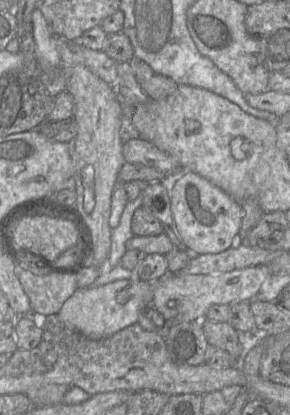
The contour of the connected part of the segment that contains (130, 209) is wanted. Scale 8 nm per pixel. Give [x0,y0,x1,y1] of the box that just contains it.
[108,193,143,268]

